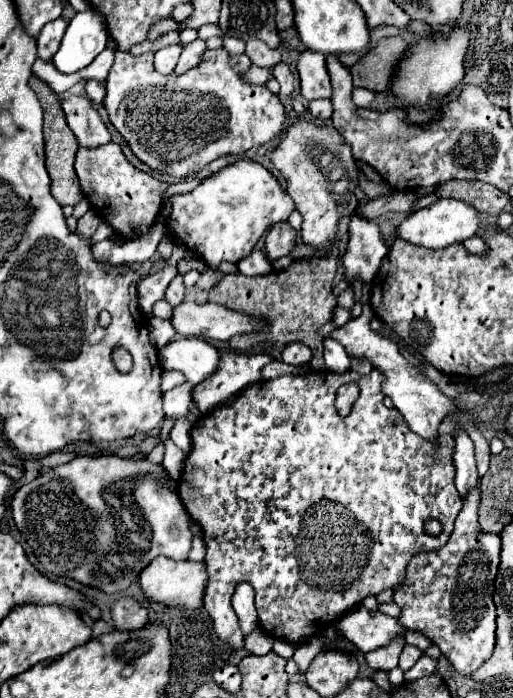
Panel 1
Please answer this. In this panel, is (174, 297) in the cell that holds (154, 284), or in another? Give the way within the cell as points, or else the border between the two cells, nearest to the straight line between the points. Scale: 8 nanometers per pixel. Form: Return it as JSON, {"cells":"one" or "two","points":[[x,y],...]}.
{"cells":"two","points":[[165,299],[166,288],[168,288],[170,282],[172,282],[172,280],[174,280],[174,278],[177,275],[179,275]]}

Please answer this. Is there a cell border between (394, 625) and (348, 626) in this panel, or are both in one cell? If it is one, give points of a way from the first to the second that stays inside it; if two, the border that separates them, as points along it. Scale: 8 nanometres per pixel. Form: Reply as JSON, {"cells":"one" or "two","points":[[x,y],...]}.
{"cells":"one","points":[[367,639]]}

